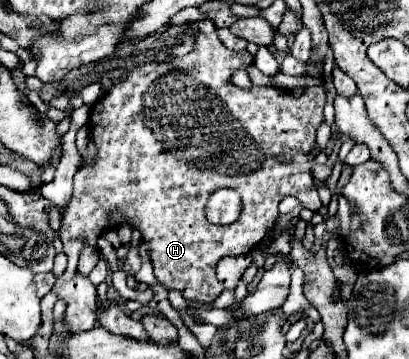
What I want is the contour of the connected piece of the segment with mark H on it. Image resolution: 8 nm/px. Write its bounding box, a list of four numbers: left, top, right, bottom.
[54,20,324,334]

